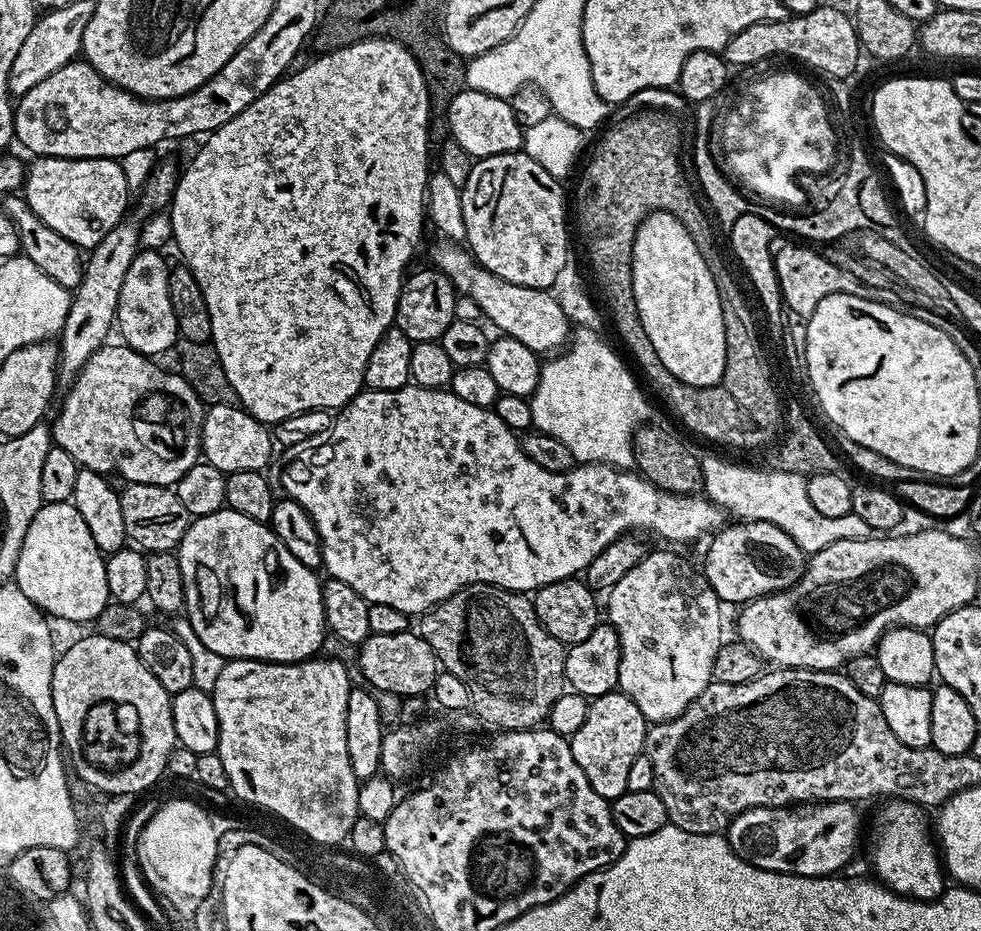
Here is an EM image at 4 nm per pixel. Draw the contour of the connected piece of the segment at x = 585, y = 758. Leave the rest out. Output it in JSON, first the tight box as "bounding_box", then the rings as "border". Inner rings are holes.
{"bounding_box":[570,690,649,801],"border":[[[613,690],[595,697],[588,705],[586,722],[570,738],[574,762],[582,766],[582,774],[594,786],[594,790],[603,800],[613,801],[628,791],[626,777],[634,758],[644,752],[644,739],[648,737],[649,721],[644,719],[642,710],[634,706],[629,696],[619,690]]]}

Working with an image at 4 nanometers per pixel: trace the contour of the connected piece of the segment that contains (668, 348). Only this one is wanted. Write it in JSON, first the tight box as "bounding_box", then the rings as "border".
{"bounding_box":[632,212,726,388],"border":[[[651,212],[636,229],[632,243],[634,302],[662,366],[690,386],[714,388],[723,381],[726,370],[726,330],[718,286],[714,286],[708,260],[698,250],[689,225],[672,212]]]}

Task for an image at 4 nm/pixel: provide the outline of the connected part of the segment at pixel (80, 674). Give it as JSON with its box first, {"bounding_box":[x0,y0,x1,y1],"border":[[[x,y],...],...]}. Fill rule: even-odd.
{"bounding_box":[52,634,177,798],"border":[[[99,634],[91,635],[74,641],[65,652],[63,649],[56,657],[56,665],[52,671],[54,714],[58,718],[62,748],[70,761],[71,771],[75,775],[81,776],[87,782],[88,787],[97,793],[109,792],[107,794],[109,797],[125,798],[124,796],[132,796],[135,792],[146,791],[160,775],[162,777],[165,775],[170,754],[173,748],[177,747],[176,735],[174,734],[174,718],[172,717],[172,696],[164,689],[162,682],[158,682],[158,678],[154,678],[154,674],[150,674],[150,670],[146,670],[142,658],[136,653],[132,644],[118,642],[118,638],[106,638]]]}

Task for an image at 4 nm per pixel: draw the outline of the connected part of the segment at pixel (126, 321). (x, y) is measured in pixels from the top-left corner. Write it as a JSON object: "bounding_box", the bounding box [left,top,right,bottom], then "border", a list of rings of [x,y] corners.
{"bounding_box":[116,250,178,358],"border":[[[142,250],[130,262],[130,270],[126,270],[126,279],[122,281],[122,294],[118,294],[116,307],[116,324],[122,335],[123,343],[141,352],[149,358],[160,358],[163,352],[177,347],[178,333],[176,315],[170,302],[170,264],[160,257],[156,250]]]}

